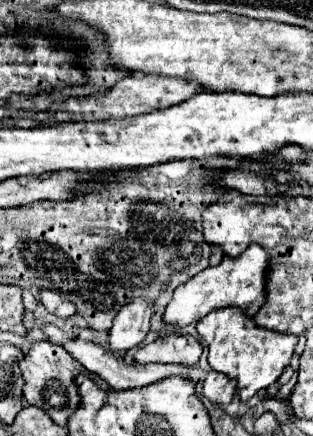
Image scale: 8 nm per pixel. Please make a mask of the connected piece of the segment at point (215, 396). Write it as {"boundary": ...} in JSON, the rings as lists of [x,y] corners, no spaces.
{"boundary":[[[212,370],[204,382],[204,396],[214,404],[230,404],[234,396],[234,380]]]}

